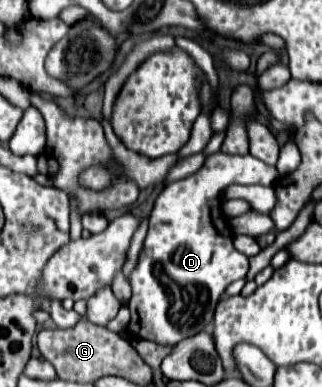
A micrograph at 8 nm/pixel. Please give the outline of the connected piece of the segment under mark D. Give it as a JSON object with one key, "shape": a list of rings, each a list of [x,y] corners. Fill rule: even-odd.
{"shape":[[[214,153],[208,155],[200,171],[162,189],[148,217],[144,249],[130,277],[132,299],[128,309],[132,319],[128,331],[132,335],[160,345],[176,345],[184,337],[200,333],[212,321],[224,289],[248,273],[248,257],[234,249],[234,233],[220,211],[220,193],[232,183],[274,185],[276,179],[276,167],[252,155],[232,157]]]}

